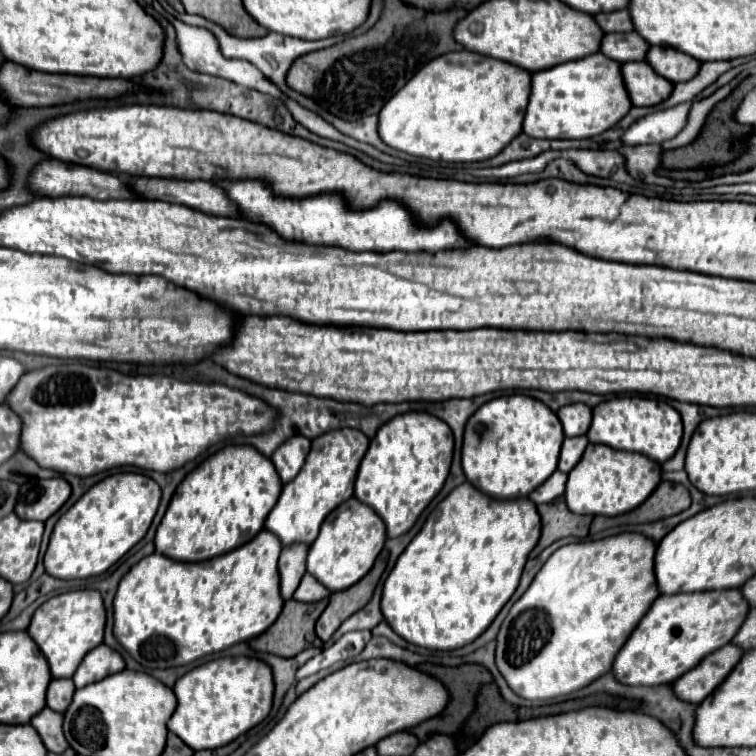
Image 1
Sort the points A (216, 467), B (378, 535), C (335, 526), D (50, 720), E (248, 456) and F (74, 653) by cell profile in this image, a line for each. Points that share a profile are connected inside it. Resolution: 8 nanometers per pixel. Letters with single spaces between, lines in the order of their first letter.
A E
B C
D
F

